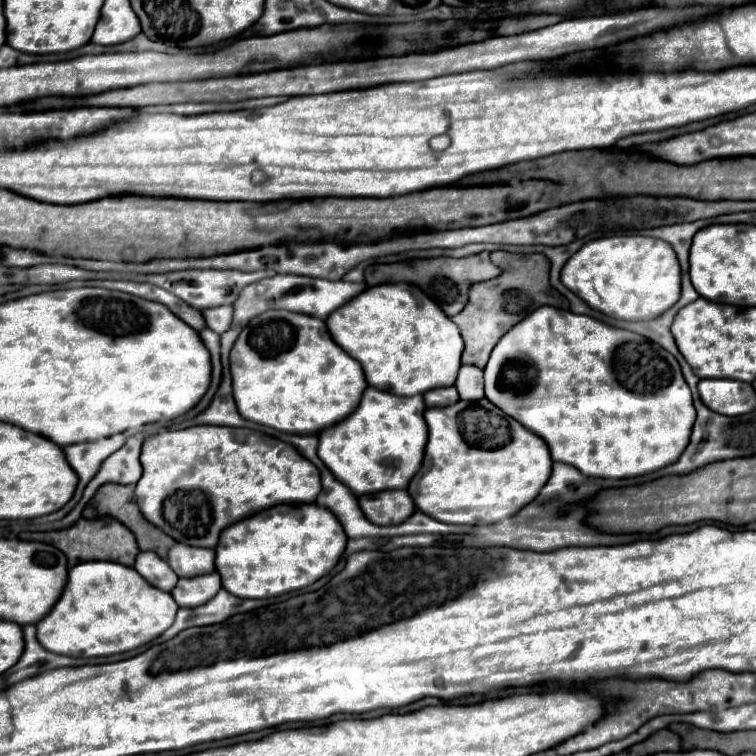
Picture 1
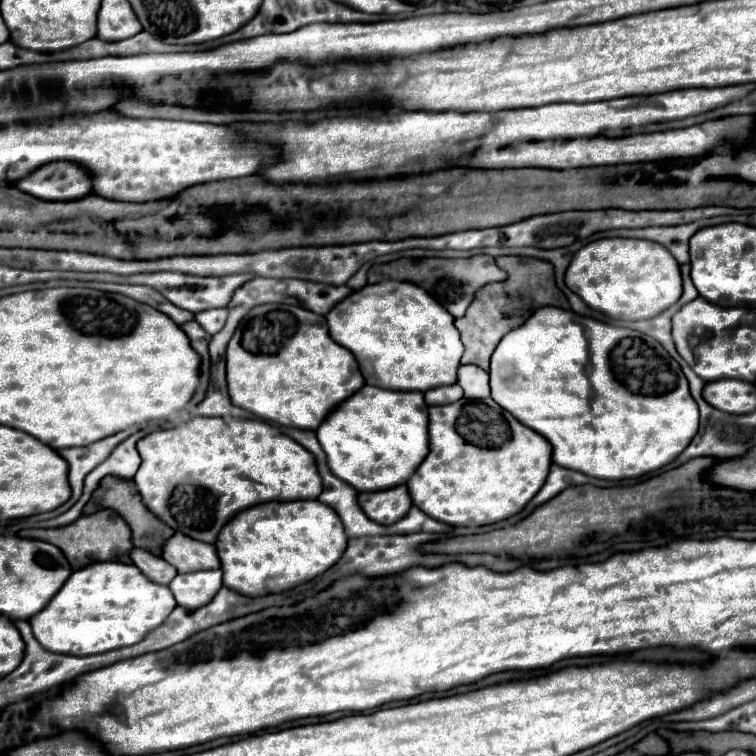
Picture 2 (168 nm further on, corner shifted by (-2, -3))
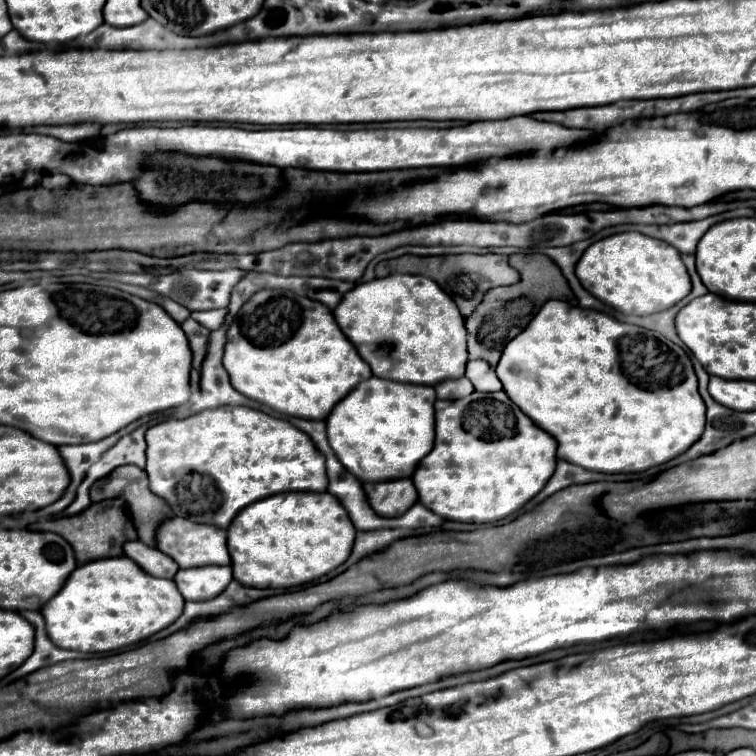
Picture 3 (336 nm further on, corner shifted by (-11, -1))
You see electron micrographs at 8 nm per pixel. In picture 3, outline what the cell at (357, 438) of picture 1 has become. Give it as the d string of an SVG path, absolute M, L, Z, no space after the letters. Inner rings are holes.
M371 377L361 381L327 417L327 437L337 459L361 483L411 477L435 441L435 389Z

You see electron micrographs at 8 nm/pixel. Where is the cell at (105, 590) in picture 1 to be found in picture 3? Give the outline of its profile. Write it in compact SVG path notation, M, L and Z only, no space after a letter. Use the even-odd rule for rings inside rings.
M129 557L97 559L71 573L63 589L41 609L47 635L61 649L109 653L149 639L183 613L183 597L175 581L145 573Z

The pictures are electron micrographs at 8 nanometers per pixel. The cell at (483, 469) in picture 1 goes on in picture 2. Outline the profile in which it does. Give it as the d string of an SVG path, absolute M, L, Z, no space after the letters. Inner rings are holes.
M466 399L446 407L428 409L430 453L408 479L406 487L414 505L442 523L452 527L492 525L520 513L540 491L552 465L552 447L542 435L522 423L510 423L512 433L506 447L490 451L486 451L486 447L470 447L470 443L466 443L454 427L458 411L464 403Z

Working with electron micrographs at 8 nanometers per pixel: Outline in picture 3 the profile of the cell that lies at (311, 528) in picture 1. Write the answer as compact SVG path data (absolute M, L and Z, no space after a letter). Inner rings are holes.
M279 493L249 505L227 529L233 577L247 587L289 589L315 581L347 561L355 527L347 511L325 493Z

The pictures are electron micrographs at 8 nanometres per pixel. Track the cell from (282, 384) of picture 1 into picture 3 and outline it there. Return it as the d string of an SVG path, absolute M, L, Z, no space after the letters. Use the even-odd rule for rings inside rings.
M263 289L251 297L227 333L227 345L223 365L231 377L231 385L245 397L259 401L279 413L323 421L331 409L359 383L369 379L373 373L369 365L359 357L357 349L343 337L339 325L333 319L331 309L311 301L307 297L293 295L281 289Z

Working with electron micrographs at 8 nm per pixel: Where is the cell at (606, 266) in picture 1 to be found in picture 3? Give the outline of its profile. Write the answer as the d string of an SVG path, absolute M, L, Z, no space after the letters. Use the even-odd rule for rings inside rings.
M637 231L617 233L587 247L575 273L593 297L599 297L599 301L625 315L653 315L665 311L691 291L691 279L681 261L681 253Z

